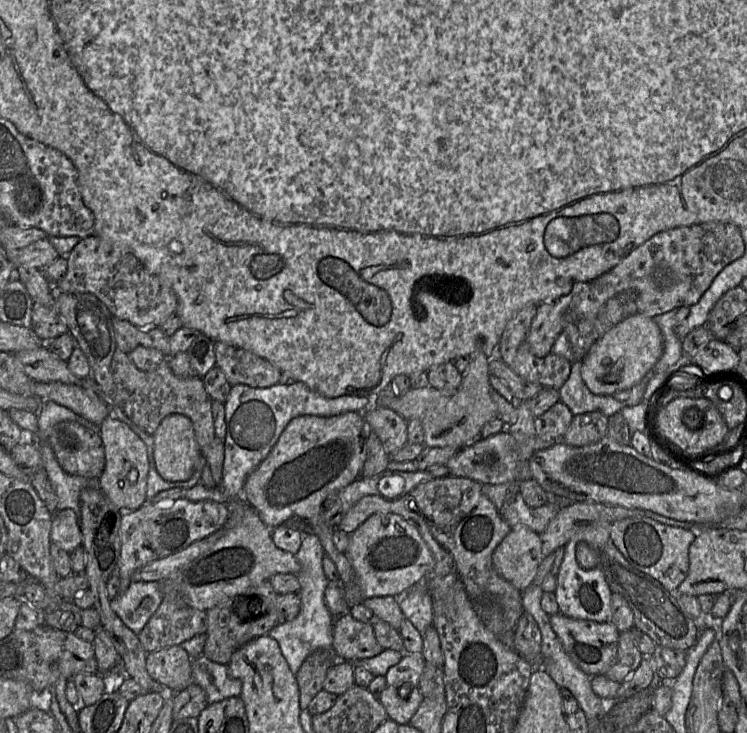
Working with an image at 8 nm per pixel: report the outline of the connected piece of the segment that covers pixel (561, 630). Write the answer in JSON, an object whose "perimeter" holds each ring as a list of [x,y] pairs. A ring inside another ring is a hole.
{"perimeter":[[[560,612],[550,617],[550,624],[570,659],[590,676],[605,674],[617,659],[620,632],[609,622],[573,619]]]}

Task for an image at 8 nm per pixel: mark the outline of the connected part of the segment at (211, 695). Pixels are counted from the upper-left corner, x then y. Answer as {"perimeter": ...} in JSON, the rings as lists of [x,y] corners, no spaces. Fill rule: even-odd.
{"perimeter":[[[204,655],[192,659],[191,678],[193,684],[204,690],[208,704],[241,693],[242,682],[230,675],[227,664],[213,662]]]}

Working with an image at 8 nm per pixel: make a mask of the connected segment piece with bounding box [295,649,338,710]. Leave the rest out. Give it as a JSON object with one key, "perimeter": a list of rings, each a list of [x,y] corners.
{"perimeter":[[[331,649],[312,652],[295,674],[299,687],[299,706],[307,709],[310,701],[321,690],[328,669],[338,660]]]}

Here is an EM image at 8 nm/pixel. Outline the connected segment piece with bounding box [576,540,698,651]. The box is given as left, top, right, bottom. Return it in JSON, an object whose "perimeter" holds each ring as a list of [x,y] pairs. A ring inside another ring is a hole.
{"perimeter":[[[609,540],[603,550],[597,551],[585,542],[576,550],[579,565],[586,569],[600,567],[613,593],[621,595],[633,612],[634,627],[647,634],[656,646],[688,651],[698,640],[698,622],[679,604],[676,590],[667,590],[658,580],[633,567]]]}

